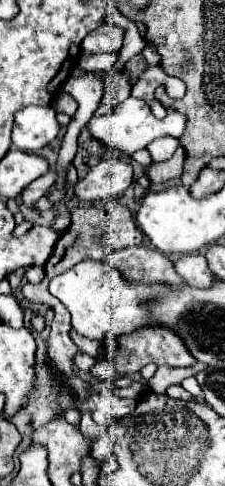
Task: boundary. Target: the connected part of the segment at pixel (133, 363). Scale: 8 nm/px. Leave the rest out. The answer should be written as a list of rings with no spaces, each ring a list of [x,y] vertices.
[[[143,328],[135,334],[119,338],[119,348],[113,362],[117,372],[135,374],[151,362],[157,366],[191,366],[195,364],[195,358],[171,330]]]

